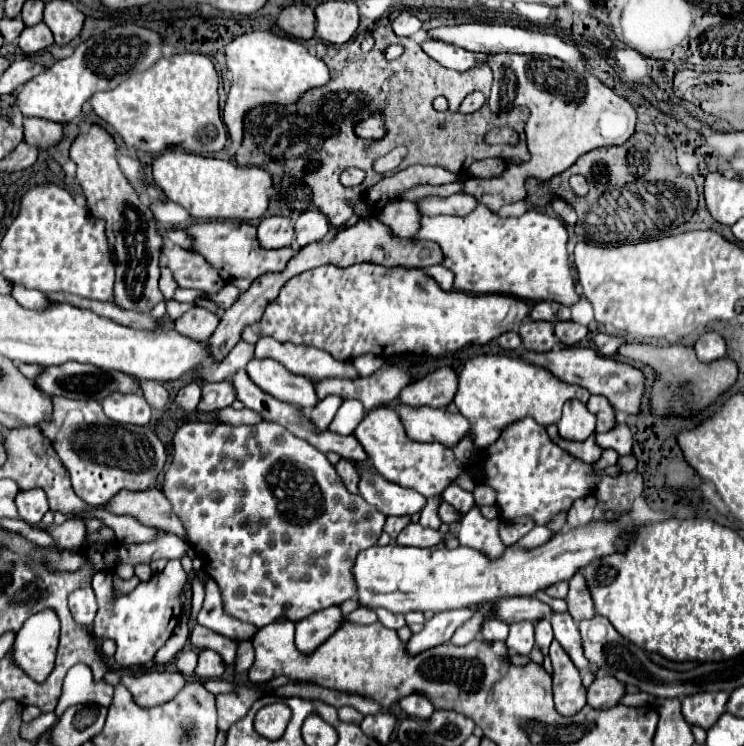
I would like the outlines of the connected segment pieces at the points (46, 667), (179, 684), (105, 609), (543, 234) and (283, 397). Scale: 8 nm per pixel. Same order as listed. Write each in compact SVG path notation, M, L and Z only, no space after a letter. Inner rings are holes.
M52 609L28 617L14 641L14 661L36 681L44 681L52 671L58 647L60 623Z
M148 671L120 677L120 683L130 689L134 701L144 707L156 707L170 701L188 683L178 671Z
M178 559L168 561L164 571L154 573L150 581L140 583L130 593L116 591L112 573L108 571L96 573L96 577L92 579L92 587L98 599L98 615L92 625L92 635L96 639L112 639L116 643L114 661L120 669L128 669L152 661L154 653L166 643L166 639L172 635L174 627L180 621L182 615L180 595L186 583L188 583L188 575Z
M478 205L468 217L422 217L422 227L420 227L420 233L414 235L414 239L424 239L424 241L434 241L442 247L444 251L444 267L452 269L456 279L454 279L454 289L458 291L466 291L466 293L504 293L504 295L514 295L514 297L520 297L520 299L526 299L526 301L556 301L560 305L574 305L578 303L580 295L576 293L574 289L574 277L570 273L570 261L568 261L568 251L566 251L566 241L568 241L568 233L564 229L564 225L560 223L560 219L556 217L548 217L544 213L538 213L538 211L526 211L522 217L510 217L510 219L502 219L498 215L494 215L490 209L486 209L484 205Z
M250 359L246 365L248 377L268 395L276 397L278 401L312 409L318 405L318 395L314 385L308 379L300 379L300 375L288 373L282 365L276 365L276 361L260 361Z

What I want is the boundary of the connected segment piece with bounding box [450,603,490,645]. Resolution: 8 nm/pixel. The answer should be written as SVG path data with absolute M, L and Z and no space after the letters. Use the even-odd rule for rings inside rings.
M488 603L488 605L482 605L480 613L476 613L476 617L472 617L472 621L466 621L460 629L456 629L456 633L452 635L450 643L452 643L452 645L466 645L466 643L470 643L472 639L476 639L476 635L478 635L478 631L480 631L480 623L484 621L484 615L486 615L488 609L490 609L490 603Z

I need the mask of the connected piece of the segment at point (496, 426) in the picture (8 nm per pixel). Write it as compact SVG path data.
M480 355L466 361L464 369L460 371L460 385L454 403L458 411L470 421L468 437L474 441L474 447L484 449L496 441L496 435L500 435L506 425L530 415L540 425L548 427L560 421L562 405L568 399L580 399L586 403L588 397L588 389L564 383L542 367L518 361L518 357Z

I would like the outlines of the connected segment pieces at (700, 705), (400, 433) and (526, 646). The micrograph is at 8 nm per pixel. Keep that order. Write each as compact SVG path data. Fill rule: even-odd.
M720 691L696 693L692 697L684 697L682 713L690 725L700 725L708 729L708 725L712 725L712 721L716 721L716 717L720 717L720 713L726 711L724 707L726 701L728 701L728 695Z
M376 407L368 411L352 435L364 447L368 459L382 477L392 483L416 489L426 499L440 495L464 471L464 463L456 459L452 447L440 443L416 443L408 439L404 427L400 425L400 417L396 417L394 407Z
M528 621L512 623L508 639L506 639L506 647L512 653L528 657L530 651L532 651L532 647L534 647L534 625L528 623Z

